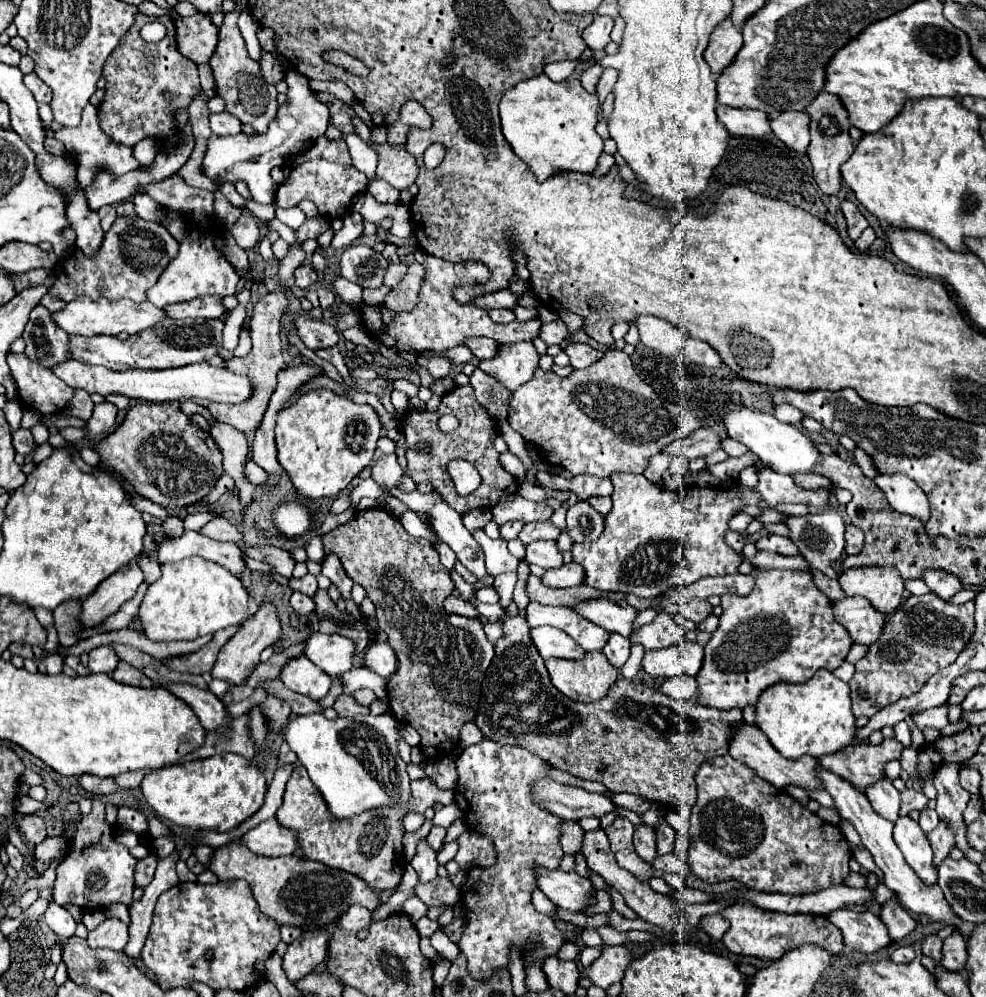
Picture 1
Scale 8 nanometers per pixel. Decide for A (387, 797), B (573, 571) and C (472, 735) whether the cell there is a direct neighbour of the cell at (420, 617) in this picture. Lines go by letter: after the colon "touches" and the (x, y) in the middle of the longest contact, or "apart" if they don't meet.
A: touches (394, 717)
B: apart
C: touches (460, 731)

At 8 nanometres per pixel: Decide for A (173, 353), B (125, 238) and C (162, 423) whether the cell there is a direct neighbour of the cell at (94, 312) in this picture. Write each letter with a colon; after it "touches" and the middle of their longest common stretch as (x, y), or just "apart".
A: touches (92, 335)
B: touches (107, 298)
C: apart

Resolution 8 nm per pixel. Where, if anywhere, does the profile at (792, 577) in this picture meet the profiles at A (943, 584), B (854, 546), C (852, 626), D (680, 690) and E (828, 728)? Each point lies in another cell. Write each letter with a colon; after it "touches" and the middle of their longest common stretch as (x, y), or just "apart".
A: apart
B: apart
C: touches (840, 624)
D: touches (696, 689)
E: touches (791, 683)

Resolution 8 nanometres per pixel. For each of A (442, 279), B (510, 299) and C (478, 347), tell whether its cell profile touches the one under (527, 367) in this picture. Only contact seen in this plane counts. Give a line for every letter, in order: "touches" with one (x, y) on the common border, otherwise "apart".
A: touches (516, 342)
B: apart
C: touches (492, 358)

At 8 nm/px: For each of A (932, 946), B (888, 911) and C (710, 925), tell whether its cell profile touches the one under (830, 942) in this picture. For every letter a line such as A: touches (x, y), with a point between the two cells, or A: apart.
A: apart
B: apart
C: touches (727, 925)

